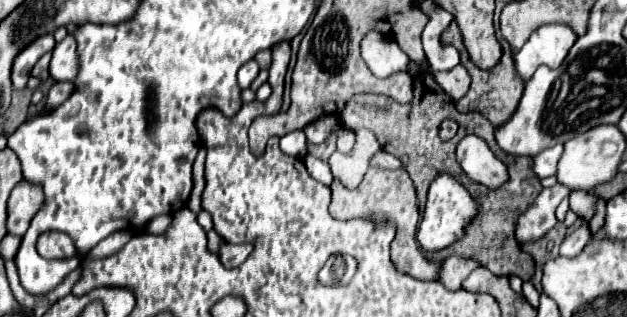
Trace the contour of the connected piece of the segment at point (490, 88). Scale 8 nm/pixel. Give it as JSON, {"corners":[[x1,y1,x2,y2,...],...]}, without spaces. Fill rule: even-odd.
{"corners":[[450,22,450,26,444,30,442,34,442,42,444,44,452,44,458,48,460,52,460,60,462,66,468,70,468,74,472,76,472,86,468,90,468,94,464,98,460,98,458,102,454,102,458,112,480,112,482,116,486,116,494,126,500,126,506,122,506,118,510,118,514,114,514,108,518,106,522,92,524,92,524,82,518,78,518,74,514,74,514,54,510,46,504,46,502,58,500,62,492,68,492,70,480,70,478,66,474,66,474,62,470,62,470,56,462,44,462,34,456,26,456,22]]}

